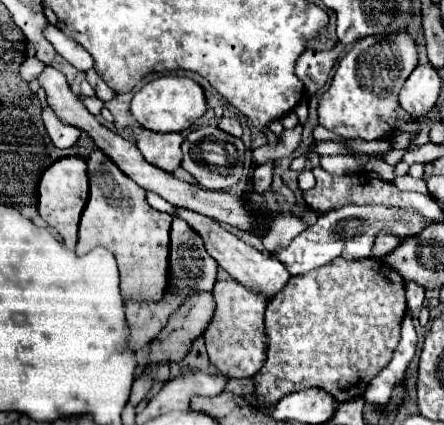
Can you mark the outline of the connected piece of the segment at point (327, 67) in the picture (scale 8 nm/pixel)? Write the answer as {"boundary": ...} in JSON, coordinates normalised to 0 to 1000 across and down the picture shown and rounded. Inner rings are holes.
{"boundary":[[[761,99],[748,118],[714,122],[714,118],[687,118],[664,151],[664,174],[682,193],[691,221],[709,221],[723,212],[741,184],[741,169],[755,151],[755,141],[777,120],[777,108]]]}

